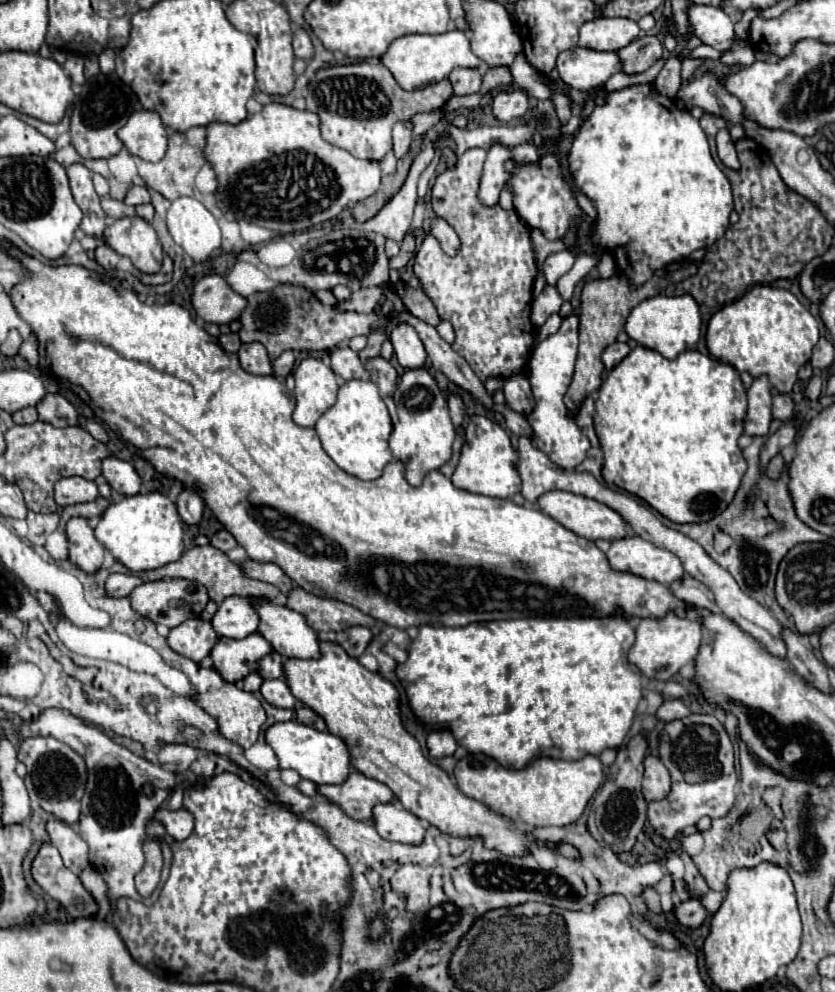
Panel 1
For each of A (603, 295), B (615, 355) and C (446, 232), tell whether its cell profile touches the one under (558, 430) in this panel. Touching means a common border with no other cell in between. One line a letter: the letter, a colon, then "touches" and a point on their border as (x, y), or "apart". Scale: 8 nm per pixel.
A: touches (576, 353)
B: apart
C: apart

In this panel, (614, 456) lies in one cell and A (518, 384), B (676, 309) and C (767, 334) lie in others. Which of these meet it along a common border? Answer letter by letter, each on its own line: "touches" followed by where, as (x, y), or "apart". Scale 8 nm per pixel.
A: apart
B: touches (662, 354)
C: touches (725, 362)

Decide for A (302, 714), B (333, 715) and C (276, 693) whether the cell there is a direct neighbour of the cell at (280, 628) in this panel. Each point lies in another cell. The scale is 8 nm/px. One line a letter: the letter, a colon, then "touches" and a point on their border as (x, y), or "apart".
A: apart
B: touches (307, 658)
C: apart

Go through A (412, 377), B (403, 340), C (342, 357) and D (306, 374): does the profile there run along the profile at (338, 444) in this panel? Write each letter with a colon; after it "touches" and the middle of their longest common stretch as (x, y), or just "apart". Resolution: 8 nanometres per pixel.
A: touches (388, 443)
B: apart
C: touches (354, 378)
D: touches (330, 406)

